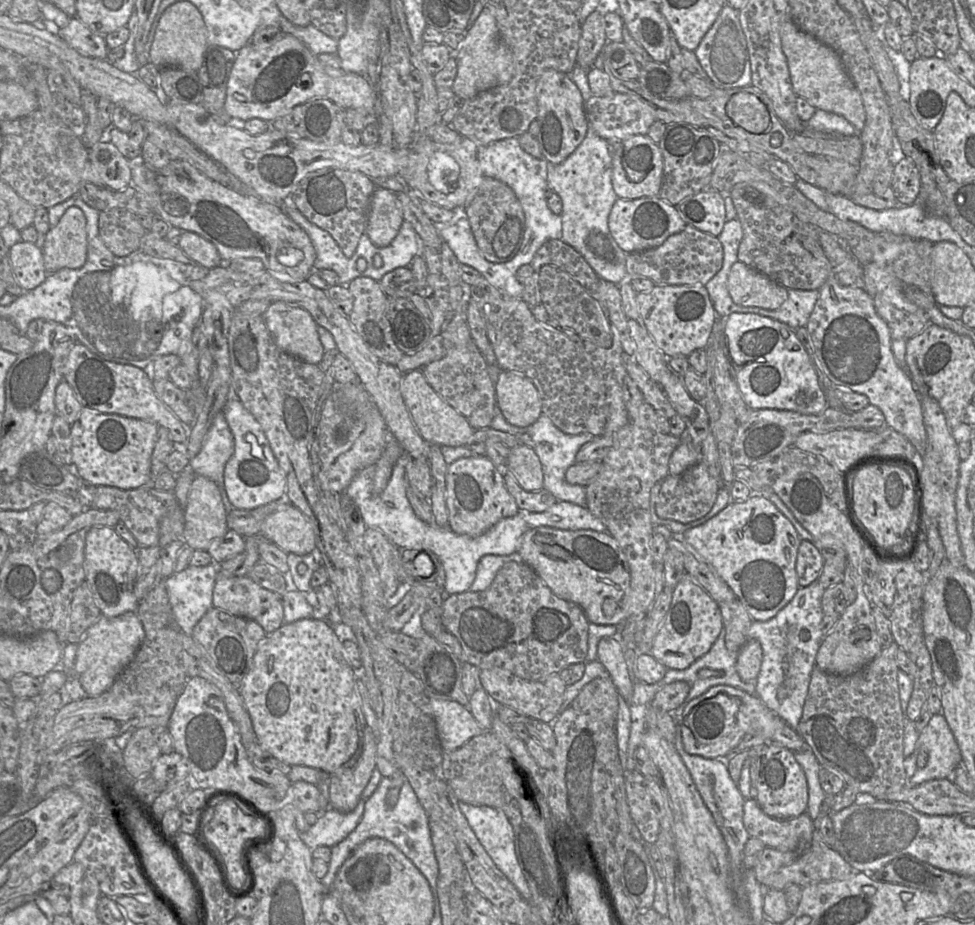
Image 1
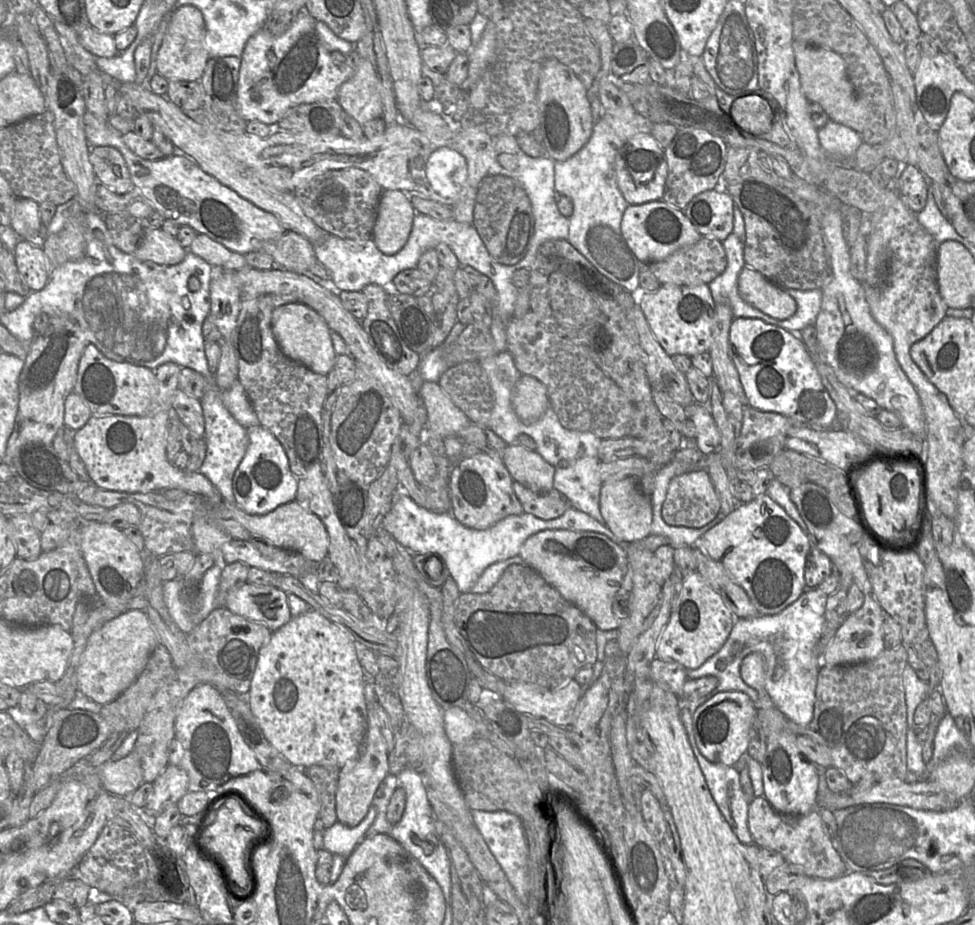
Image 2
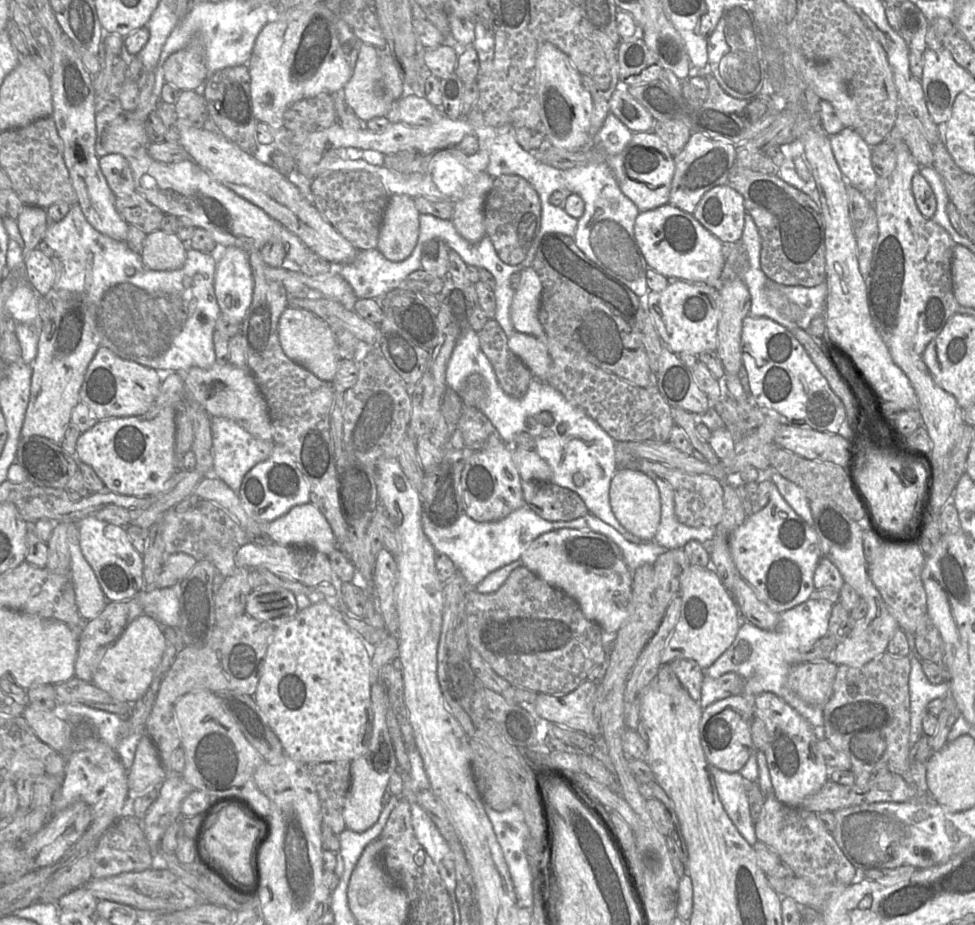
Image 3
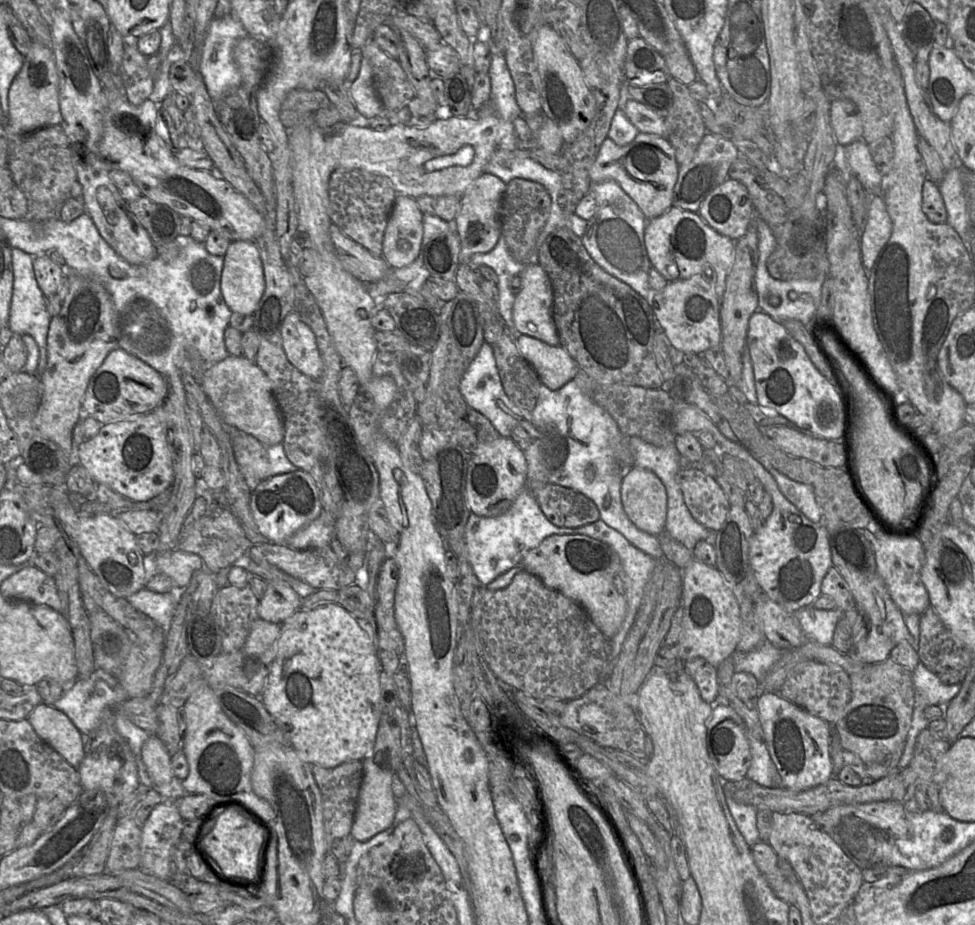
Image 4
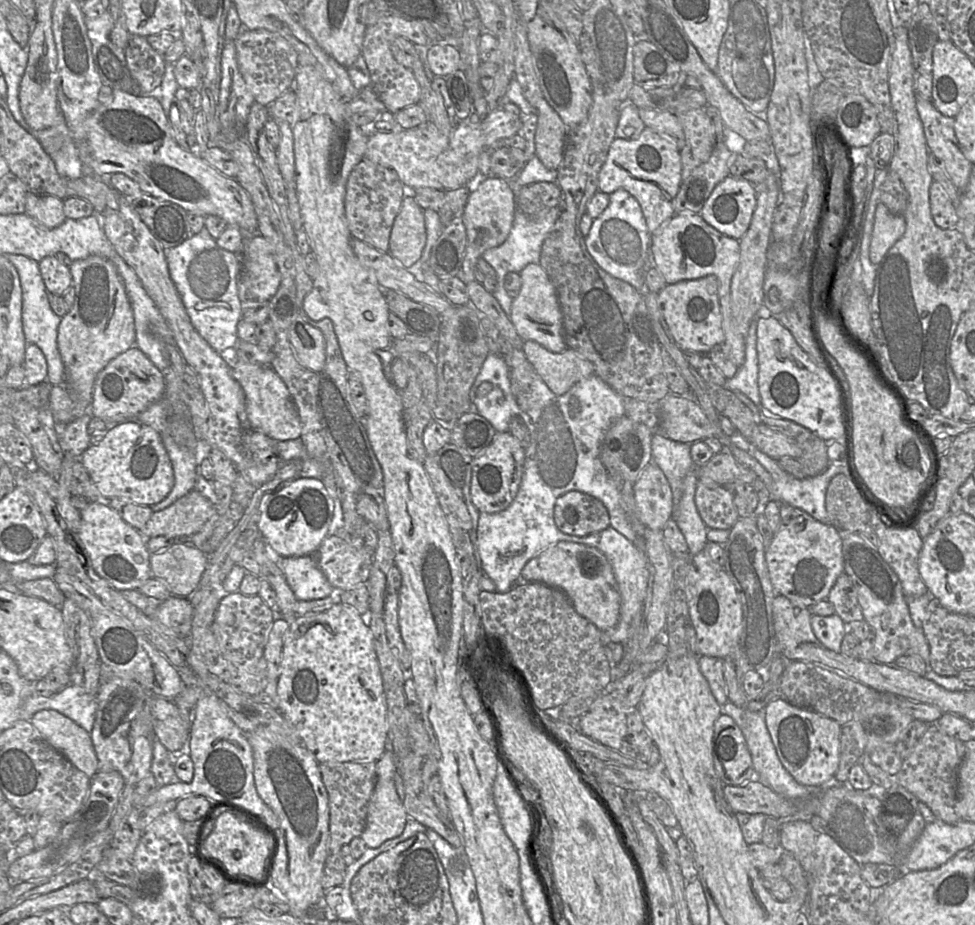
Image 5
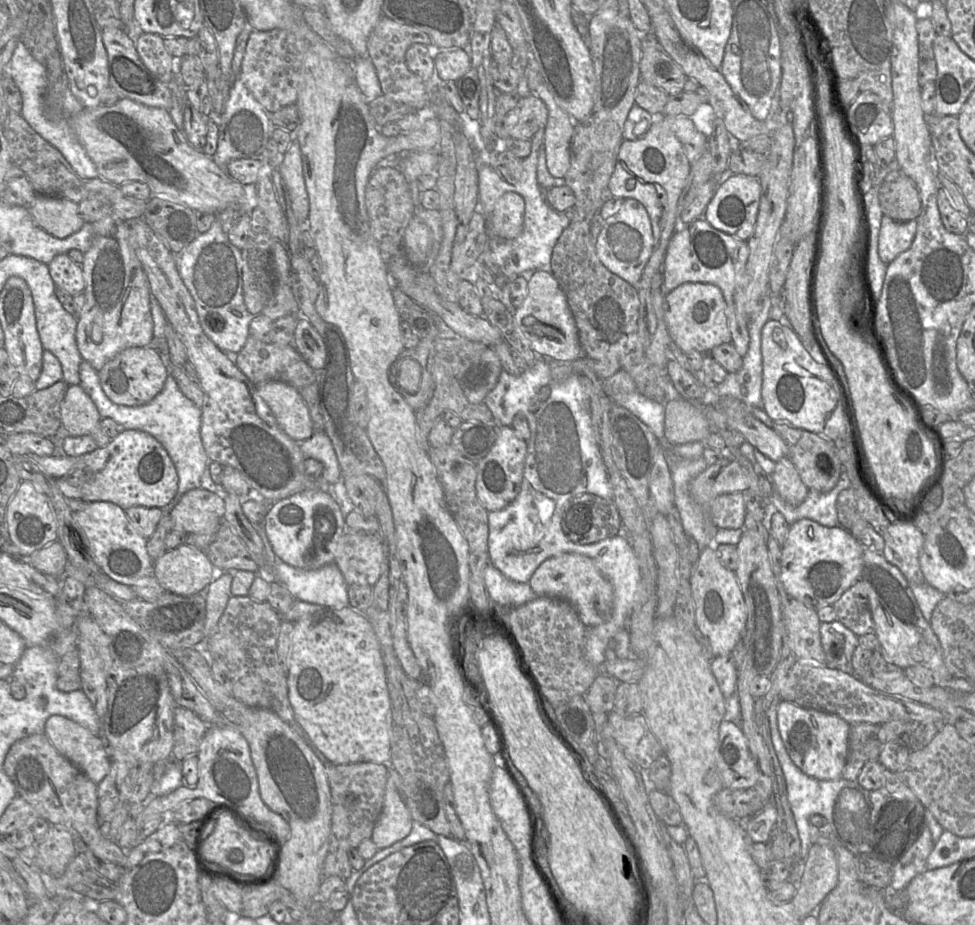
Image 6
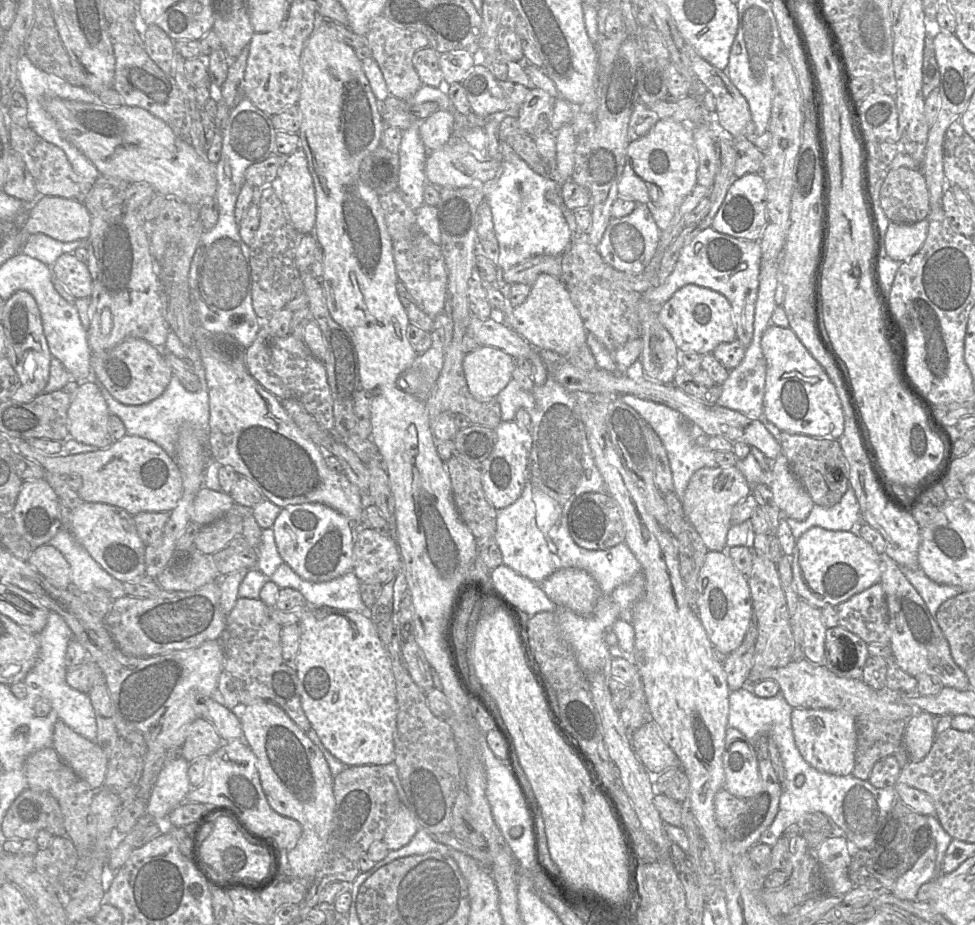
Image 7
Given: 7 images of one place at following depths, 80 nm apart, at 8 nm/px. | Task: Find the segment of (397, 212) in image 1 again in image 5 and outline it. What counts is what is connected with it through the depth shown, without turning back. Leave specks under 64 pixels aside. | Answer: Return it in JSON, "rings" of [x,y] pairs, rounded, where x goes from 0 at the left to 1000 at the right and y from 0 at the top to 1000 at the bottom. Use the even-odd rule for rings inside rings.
{"rings":[[[418,206],[401,248],[398,274],[414,290],[421,290],[432,279],[437,258],[435,227]]]}

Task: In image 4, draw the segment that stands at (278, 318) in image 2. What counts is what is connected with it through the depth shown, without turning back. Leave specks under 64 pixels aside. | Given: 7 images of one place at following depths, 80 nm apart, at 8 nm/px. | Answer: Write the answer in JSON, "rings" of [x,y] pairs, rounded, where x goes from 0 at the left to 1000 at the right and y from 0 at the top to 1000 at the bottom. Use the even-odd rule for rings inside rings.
{"rings":[[[299,336],[288,354],[289,372],[296,390],[312,404],[327,410],[332,392],[320,356]]]}

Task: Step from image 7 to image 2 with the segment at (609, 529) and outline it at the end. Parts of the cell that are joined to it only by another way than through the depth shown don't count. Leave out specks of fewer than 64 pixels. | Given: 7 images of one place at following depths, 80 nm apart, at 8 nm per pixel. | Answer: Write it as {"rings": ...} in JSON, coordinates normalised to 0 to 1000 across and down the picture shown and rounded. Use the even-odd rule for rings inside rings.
{"rings":[[[529,520],[525,525],[537,555],[546,556],[556,562],[572,560],[587,548],[584,541],[568,528],[561,532],[550,533]]]}

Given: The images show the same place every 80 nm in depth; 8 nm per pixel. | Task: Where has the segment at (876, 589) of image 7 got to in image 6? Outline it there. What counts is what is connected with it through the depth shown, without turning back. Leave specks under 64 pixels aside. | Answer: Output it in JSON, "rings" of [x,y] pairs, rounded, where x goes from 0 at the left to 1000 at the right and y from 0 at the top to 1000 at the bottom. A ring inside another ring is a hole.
{"rings":[[[881,626],[854,652],[858,669],[879,688],[896,683],[891,655],[891,630]]]}

